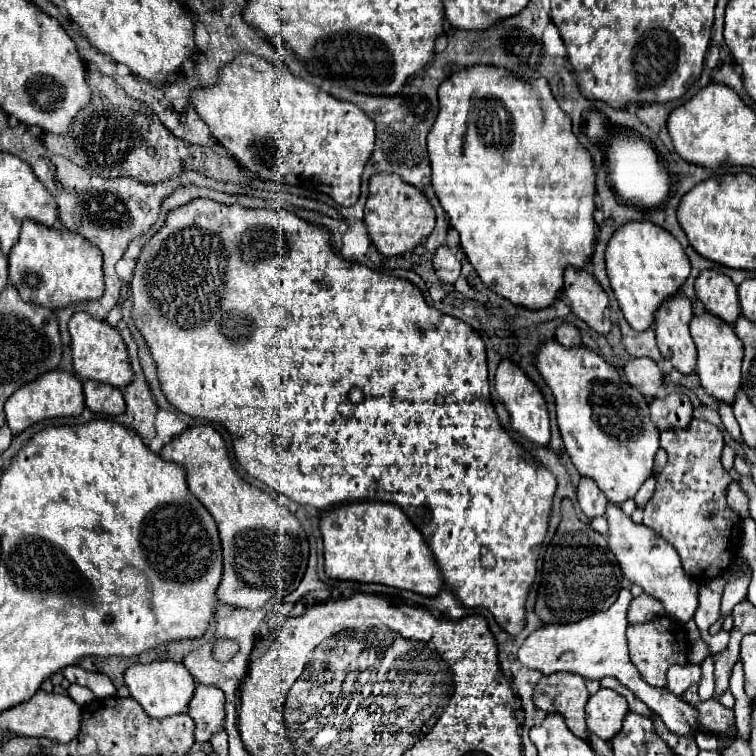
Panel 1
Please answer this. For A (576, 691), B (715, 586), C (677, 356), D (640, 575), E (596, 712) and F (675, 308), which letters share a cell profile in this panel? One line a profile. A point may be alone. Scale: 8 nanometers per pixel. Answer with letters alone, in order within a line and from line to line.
A
B
C F
D
E

